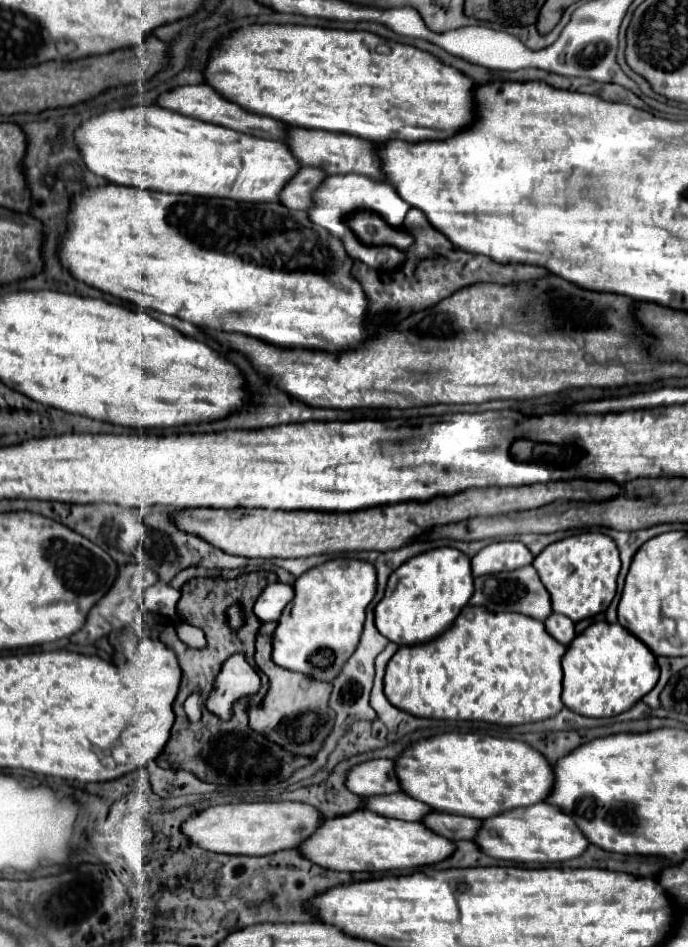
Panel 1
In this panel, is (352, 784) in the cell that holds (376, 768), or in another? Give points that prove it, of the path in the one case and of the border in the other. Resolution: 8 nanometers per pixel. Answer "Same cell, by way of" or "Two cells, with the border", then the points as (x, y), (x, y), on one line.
Same cell, by way of (354, 777)

